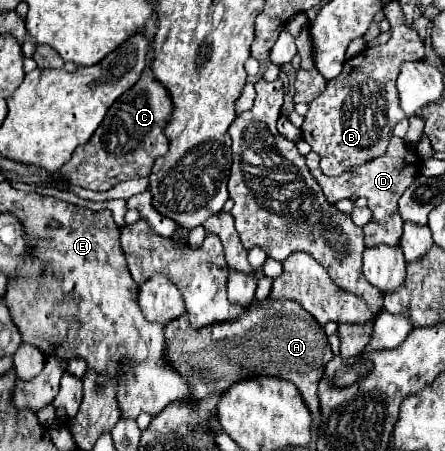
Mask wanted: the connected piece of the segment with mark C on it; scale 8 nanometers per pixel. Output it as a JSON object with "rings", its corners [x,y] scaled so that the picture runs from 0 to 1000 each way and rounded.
{"rings":[[[330,146],[317,164],[317,173],[308,177],[308,186],[285,200],[281,208],[272,208],[258,231],[245,239],[240,257],[231,262],[227,279],[213,288],[213,297],[204,302],[204,310],[187,324],[178,324],[164,337],[164,350],[133,377],[133,386],[142,395],[151,395],[160,408],[173,408],[182,417],[200,417],[213,426],[231,426],[254,417],[263,404],[276,404],[285,395],[317,395],[317,390],[335,390],[344,359],[362,346],[375,341],[380,333],[380,306],[371,306],[371,279],[380,271],[389,253],[389,226],[380,217],[380,204],[371,200],[371,191],[362,191],[362,182],[348,182],[339,146]]]}

